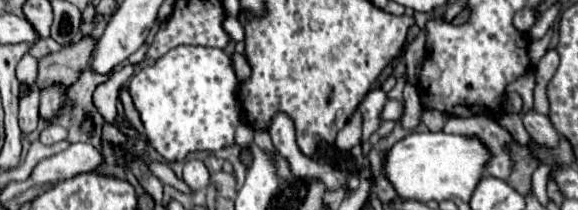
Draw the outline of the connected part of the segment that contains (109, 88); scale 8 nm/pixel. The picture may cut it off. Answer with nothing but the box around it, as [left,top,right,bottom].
[92,64,134,124]

